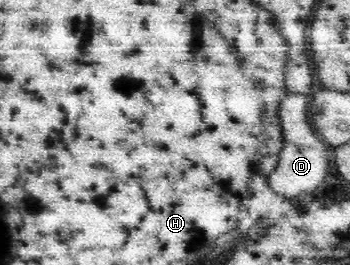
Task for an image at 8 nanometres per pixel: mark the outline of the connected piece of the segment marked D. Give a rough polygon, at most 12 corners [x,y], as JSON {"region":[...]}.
{"region":[[303,93],[279,108],[283,150],[269,184],[287,198],[323,184],[329,152]]}

